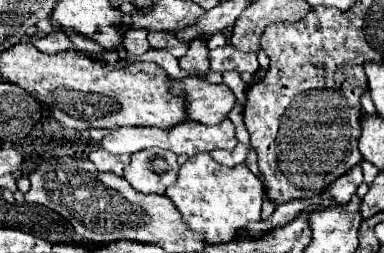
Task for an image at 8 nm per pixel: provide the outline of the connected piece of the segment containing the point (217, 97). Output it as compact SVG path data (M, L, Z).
M197 75L175 81L175 91L183 91L187 95L187 113L193 121L203 125L215 125L223 121L235 107L235 95L225 83L213 85Z

